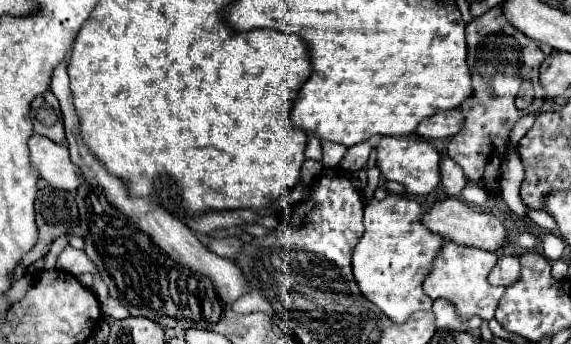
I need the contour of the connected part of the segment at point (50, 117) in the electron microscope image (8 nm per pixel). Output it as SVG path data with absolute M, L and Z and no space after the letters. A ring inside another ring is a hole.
M51 90L43 92L31 102L31 120L33 120L33 132L47 136L57 144L63 144L65 140L63 116L59 110L59 102Z

